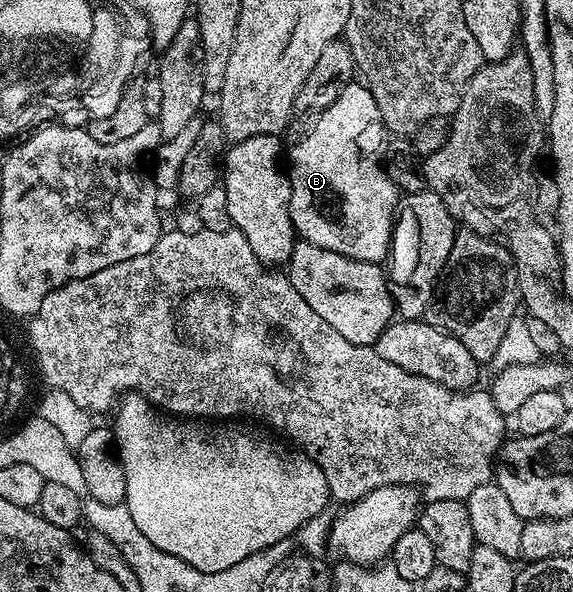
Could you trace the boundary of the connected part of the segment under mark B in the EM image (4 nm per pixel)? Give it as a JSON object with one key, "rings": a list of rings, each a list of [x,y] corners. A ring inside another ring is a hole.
{"rings":[[[351,83],[344,87],[344,91],[340,91],[340,95],[336,95],[336,103],[332,103],[332,107],[328,107],[328,111],[324,111],[324,115],[320,115],[320,119],[316,119],[316,123],[311,129],[305,130],[302,142],[295,147],[294,150],[289,150],[288,153],[288,176],[290,178],[290,214],[292,215],[292,223],[294,224],[294,232],[299,238],[308,243],[316,243],[316,247],[324,247],[328,251],[336,251],[340,255],[348,255],[348,259],[360,259],[361,261],[367,261],[373,265],[385,262],[390,255],[390,236],[394,233],[394,218],[396,216],[396,210],[398,202],[400,200],[400,190],[392,183],[392,179],[386,174],[386,166],[384,164],[384,158],[388,153],[388,130],[386,124],[380,119],[380,107],[376,107],[376,99],[372,99],[372,95],[366,90],[365,84]]]}

